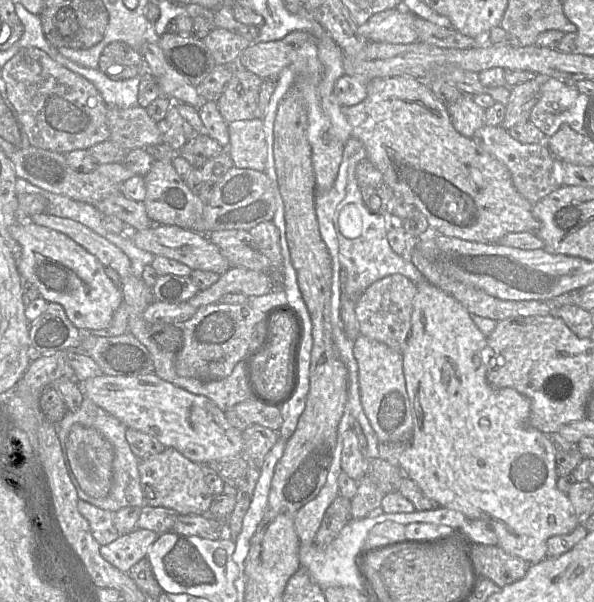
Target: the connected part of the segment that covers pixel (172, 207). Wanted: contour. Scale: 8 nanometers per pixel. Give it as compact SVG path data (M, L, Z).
M155 161L144 176L146 196L143 201L148 217L153 224L175 225L195 232L202 232L204 203L193 193L176 172L172 162Z

